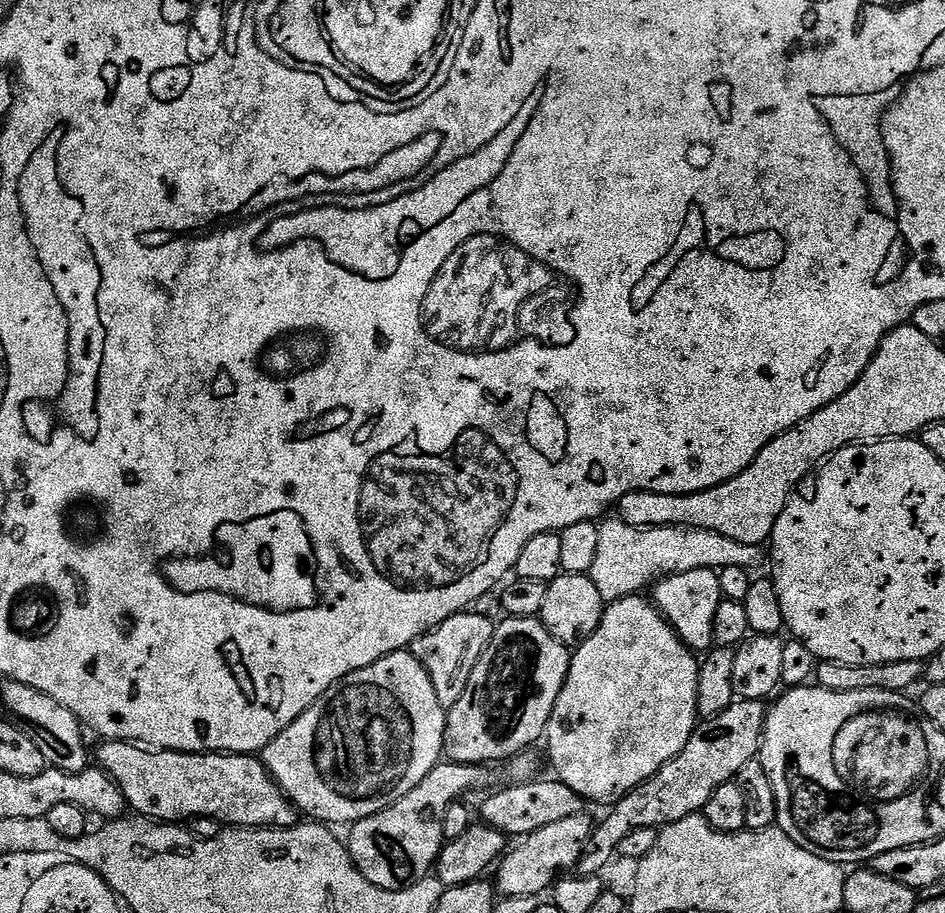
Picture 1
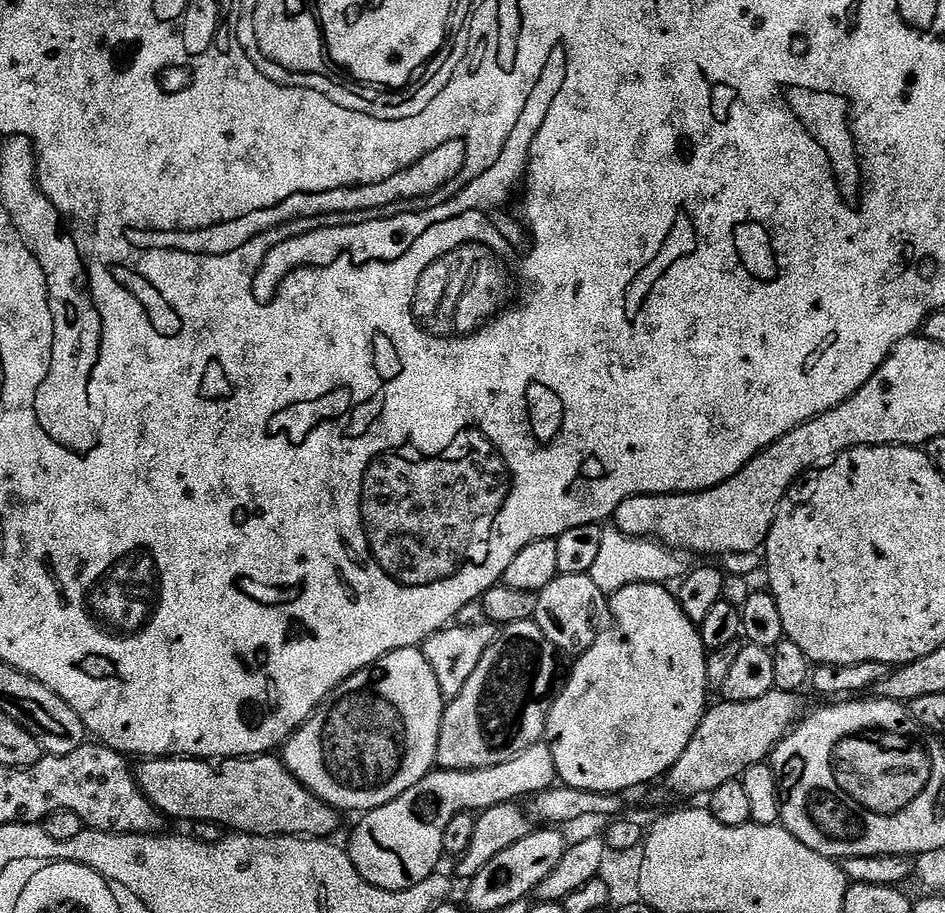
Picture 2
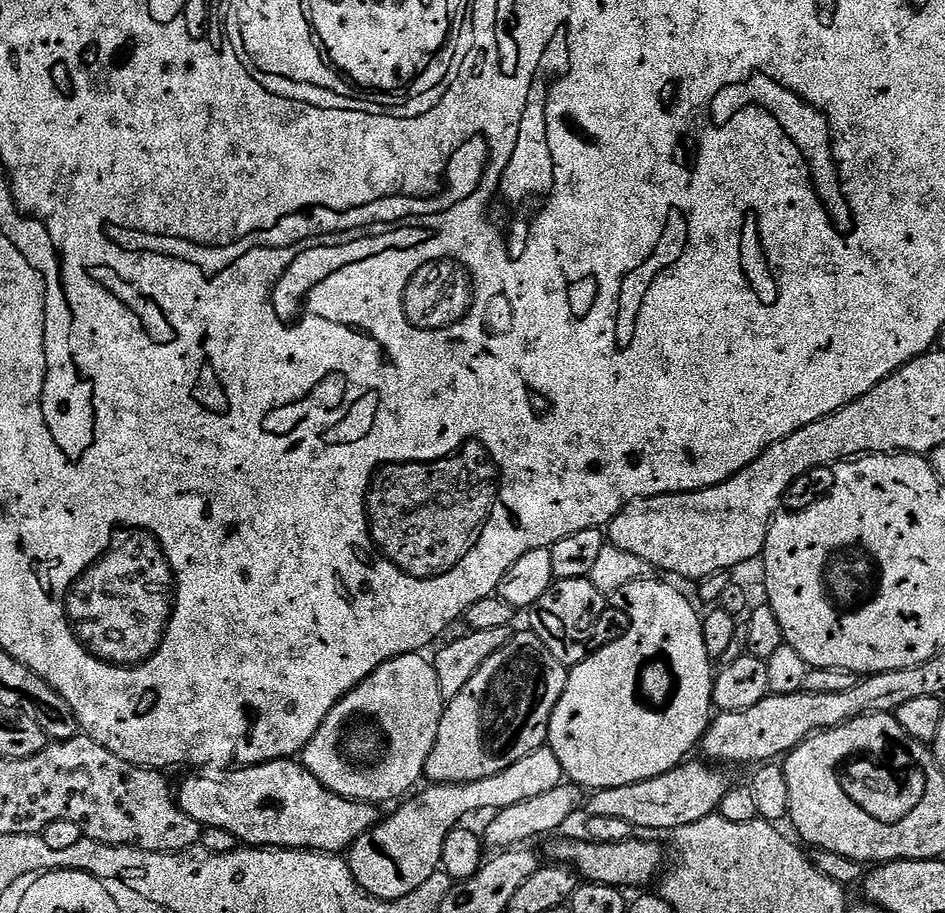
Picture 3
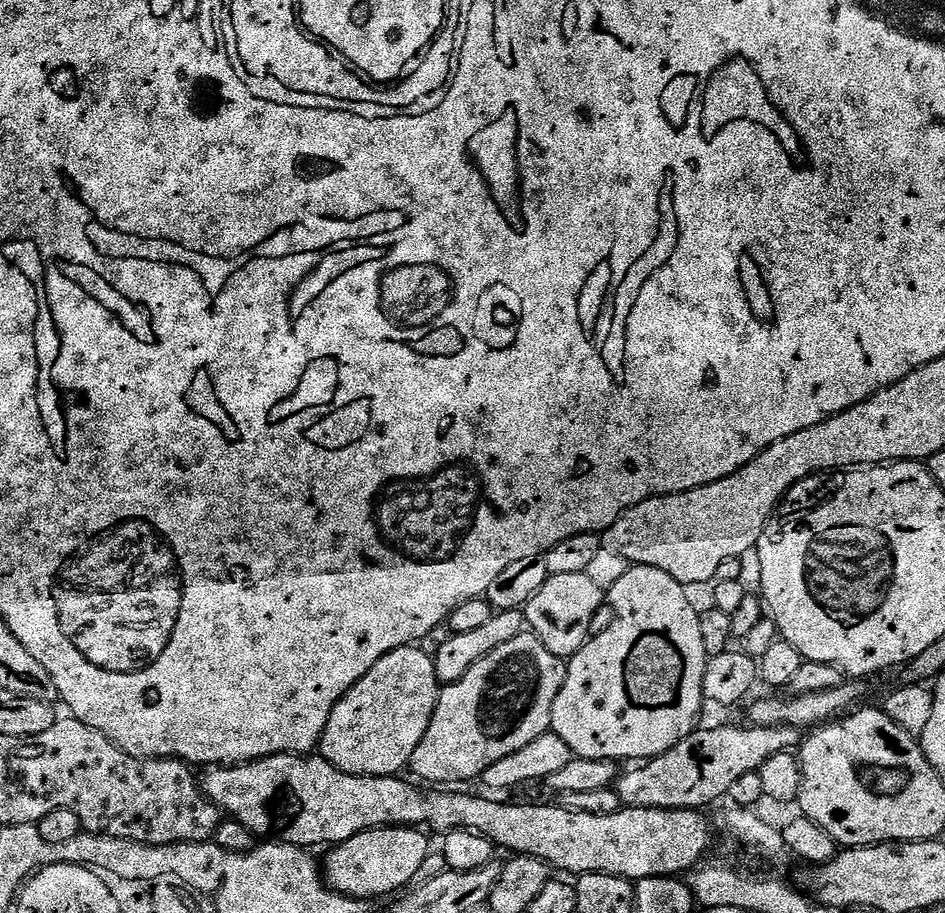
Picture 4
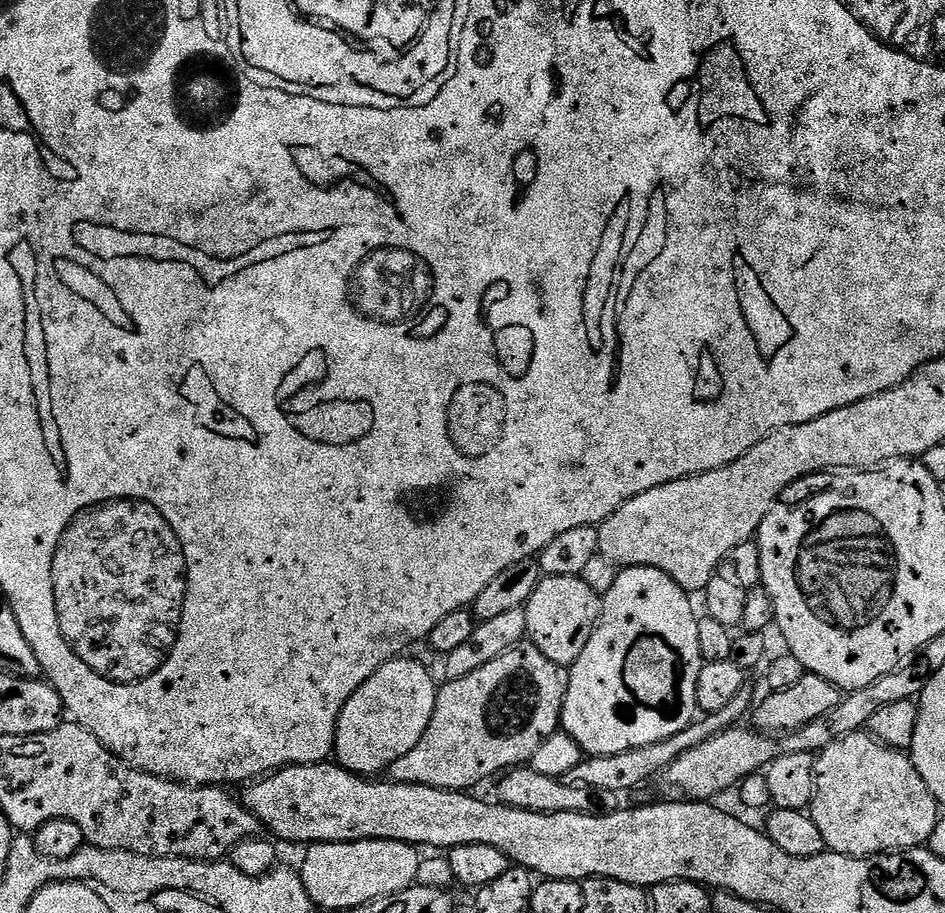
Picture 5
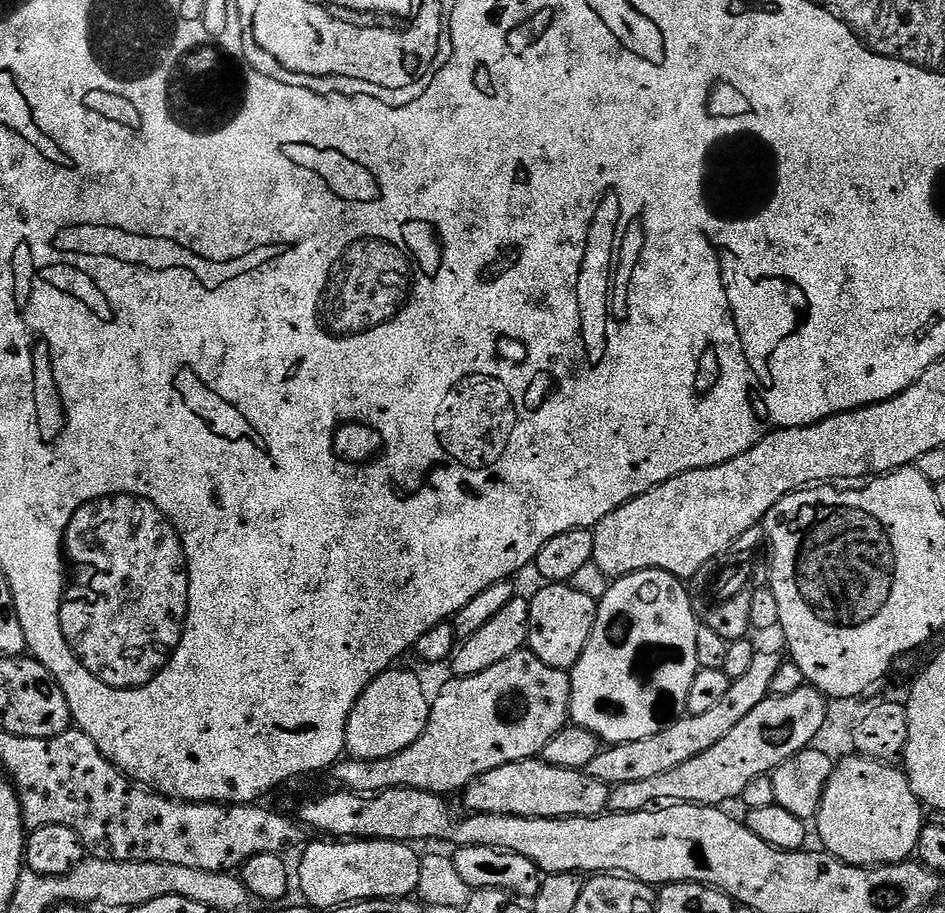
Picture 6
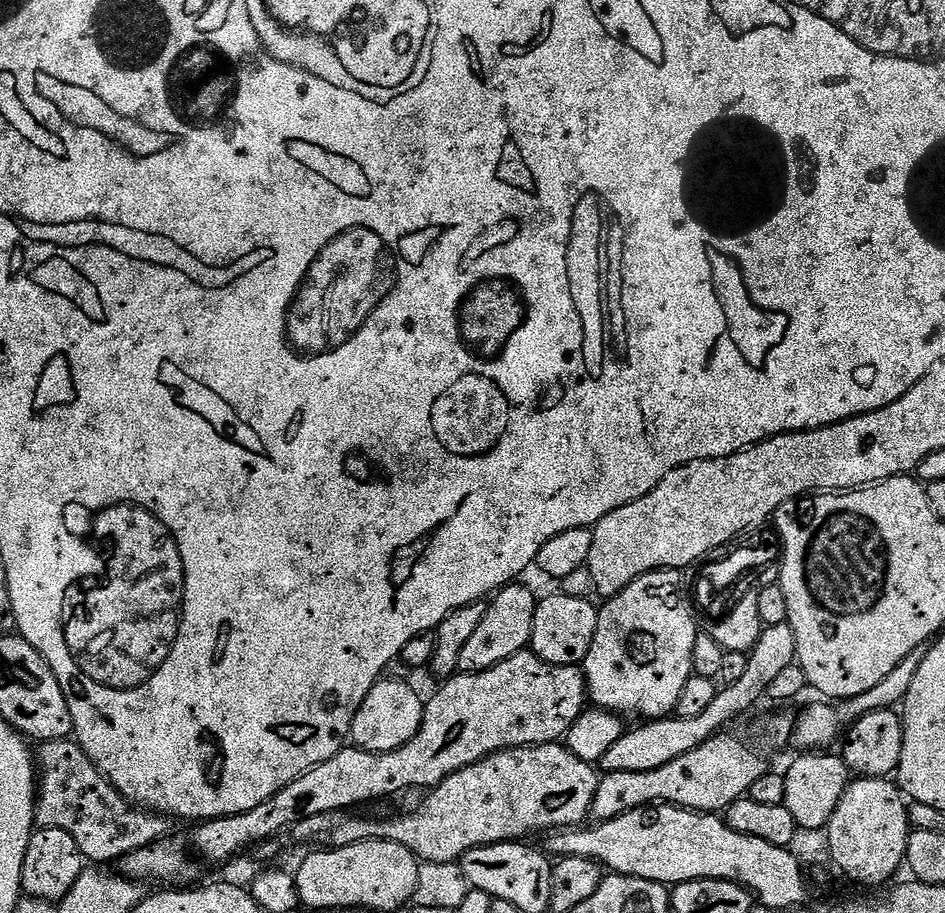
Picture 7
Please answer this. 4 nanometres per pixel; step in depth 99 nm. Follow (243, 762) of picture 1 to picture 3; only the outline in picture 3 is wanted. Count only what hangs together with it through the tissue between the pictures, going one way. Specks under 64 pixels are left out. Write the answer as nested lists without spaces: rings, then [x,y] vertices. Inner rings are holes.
[[[292,758],[271,760],[265,764],[232,766],[227,770],[208,770],[205,776],[188,776],[178,784],[182,810],[204,828],[230,830],[241,845],[254,848],[303,848],[314,852],[343,853],[364,832],[369,832],[381,819],[377,805],[366,800],[347,800],[329,790],[303,763]]]

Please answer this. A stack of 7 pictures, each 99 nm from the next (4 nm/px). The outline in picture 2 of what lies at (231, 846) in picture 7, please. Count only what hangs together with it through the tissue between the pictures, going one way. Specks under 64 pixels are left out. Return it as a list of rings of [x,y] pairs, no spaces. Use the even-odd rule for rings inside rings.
[[[535,619],[503,625],[490,650],[482,654],[478,670],[470,674],[470,682],[462,686],[462,694],[447,701],[438,738],[437,765],[445,772],[489,768],[522,754],[522,750],[532,744],[541,743],[548,727],[548,712],[562,687],[559,659],[556,647],[546,638],[546,634],[542,634]]]

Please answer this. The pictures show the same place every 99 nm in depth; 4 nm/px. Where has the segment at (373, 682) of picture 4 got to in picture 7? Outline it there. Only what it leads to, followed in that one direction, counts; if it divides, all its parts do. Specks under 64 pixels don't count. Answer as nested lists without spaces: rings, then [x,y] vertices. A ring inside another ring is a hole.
[[[381,678],[366,694],[366,702],[358,710],[352,723],[351,743],[367,752],[398,750],[418,734],[424,717],[425,701],[408,684],[400,680]]]

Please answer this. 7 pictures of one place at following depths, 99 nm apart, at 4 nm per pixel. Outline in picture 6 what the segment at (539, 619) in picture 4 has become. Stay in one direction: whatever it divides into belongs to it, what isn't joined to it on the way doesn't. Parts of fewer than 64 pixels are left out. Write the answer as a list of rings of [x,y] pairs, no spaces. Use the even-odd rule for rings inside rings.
[[[545,583],[544,588],[540,588],[536,592],[536,597],[531,597],[528,609],[530,610],[530,630],[528,631],[527,651],[533,652],[542,662],[546,662],[546,666],[554,666],[571,670],[578,662],[578,658],[582,658],[582,650],[586,650],[586,642],[590,642],[590,634],[594,630],[594,622],[596,621],[597,601],[581,594],[579,590],[574,590],[571,583],[549,584]]]

